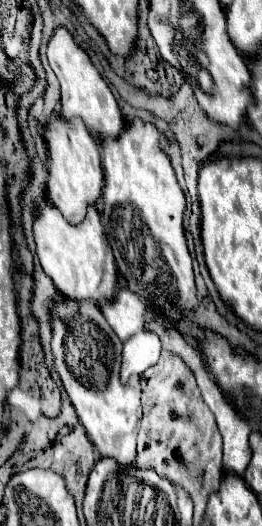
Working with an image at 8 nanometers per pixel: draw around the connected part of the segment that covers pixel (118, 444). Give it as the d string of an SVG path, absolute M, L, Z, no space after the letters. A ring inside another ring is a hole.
M58 296L52 350L56 370L90 442L102 456L114 458L122 466L132 464L136 458L138 422L142 418L140 382L138 378L130 378L130 384L120 382L122 342L102 316L100 308L90 302L82 304Z

